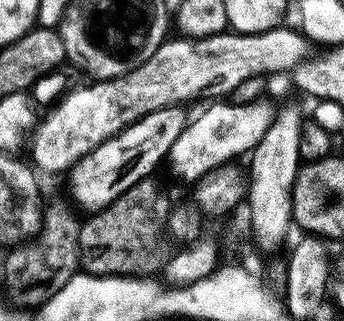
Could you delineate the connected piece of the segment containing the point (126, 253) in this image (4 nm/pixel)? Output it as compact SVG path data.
M156 178L140 180L112 204L81 223L78 264L91 276L139 276L160 256L160 235L169 227L168 196Z

